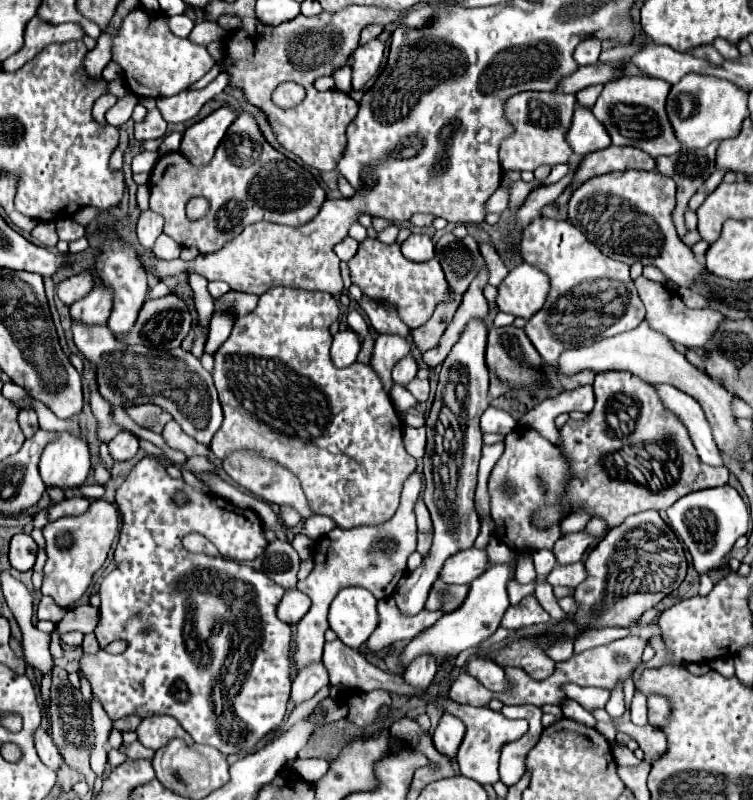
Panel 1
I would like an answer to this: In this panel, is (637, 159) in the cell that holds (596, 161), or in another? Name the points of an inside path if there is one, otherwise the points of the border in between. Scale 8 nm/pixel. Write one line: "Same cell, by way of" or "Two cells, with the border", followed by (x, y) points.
Same cell, by way of (616, 162)

